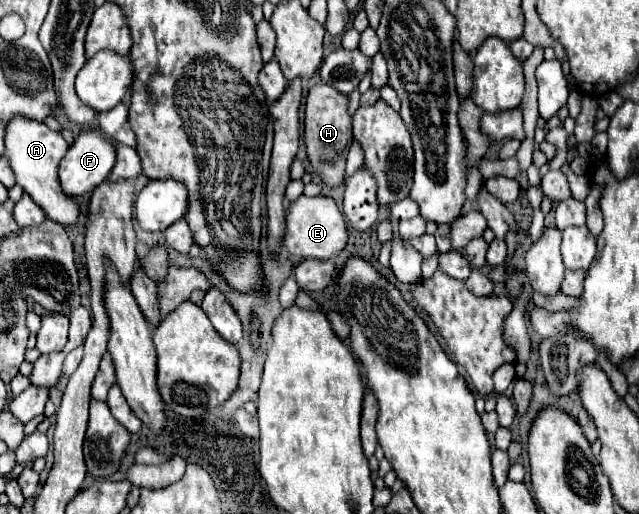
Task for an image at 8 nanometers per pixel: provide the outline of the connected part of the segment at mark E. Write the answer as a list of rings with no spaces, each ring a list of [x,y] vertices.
[[[300,196],[294,202],[290,202],[286,210],[286,230],[284,230],[284,240],[282,244],[286,250],[296,256],[296,258],[318,258],[318,260],[328,260],[340,250],[344,250],[348,240],[346,234],[346,222],[344,216],[340,214],[336,202],[330,196]]]

